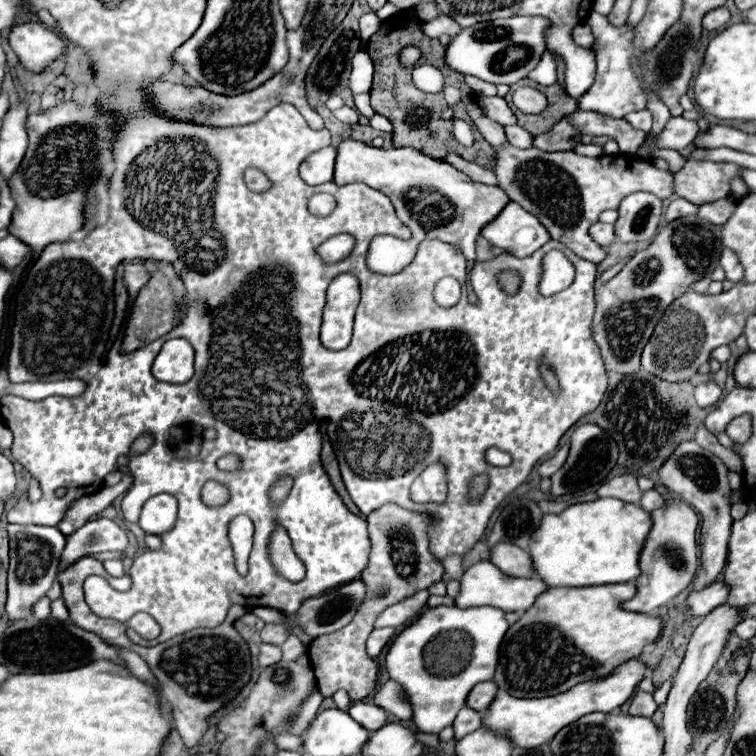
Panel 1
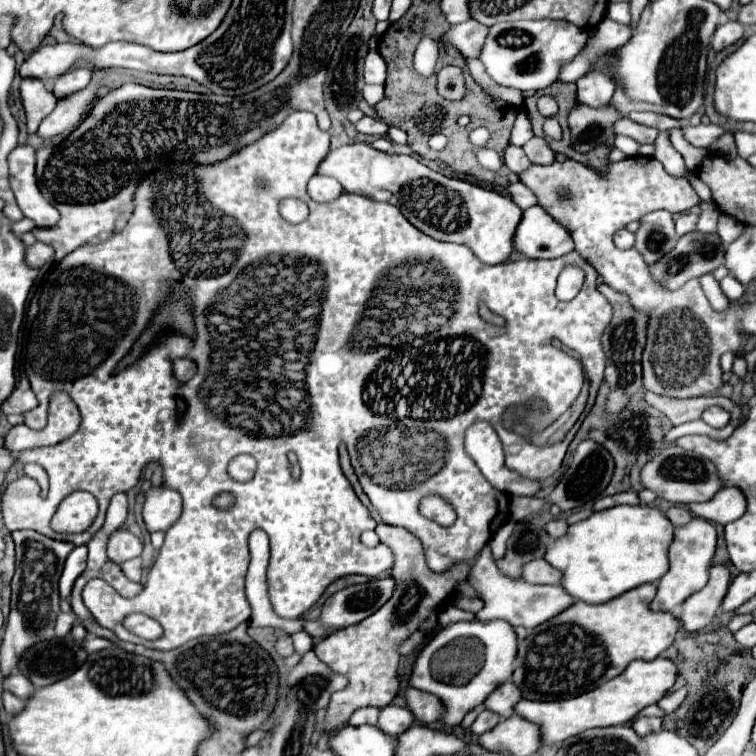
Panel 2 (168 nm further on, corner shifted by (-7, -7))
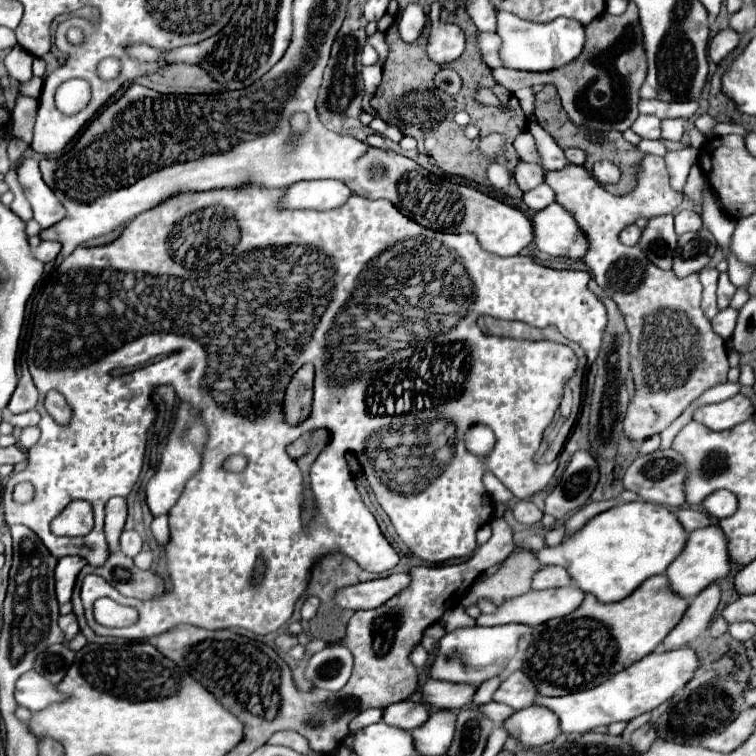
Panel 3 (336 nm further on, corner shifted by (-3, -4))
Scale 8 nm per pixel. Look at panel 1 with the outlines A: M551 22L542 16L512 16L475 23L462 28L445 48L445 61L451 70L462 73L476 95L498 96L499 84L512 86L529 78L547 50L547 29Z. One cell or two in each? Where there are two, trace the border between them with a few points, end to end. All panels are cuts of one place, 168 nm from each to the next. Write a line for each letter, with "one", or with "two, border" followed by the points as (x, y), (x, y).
A: two, border (465, 76), (472, 74), (497, 85)

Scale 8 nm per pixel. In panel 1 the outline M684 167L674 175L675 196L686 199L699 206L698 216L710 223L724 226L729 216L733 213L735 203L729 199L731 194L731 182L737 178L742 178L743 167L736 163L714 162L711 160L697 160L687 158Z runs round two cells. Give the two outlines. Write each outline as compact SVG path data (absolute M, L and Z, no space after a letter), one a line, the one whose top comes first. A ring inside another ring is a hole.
M687 158L686 161L684 167L674 175L675 196L686 199L693 205L701 206L705 203L713 203L719 199L729 198L731 182L743 176L743 167L739 167L736 163L692 158Z
M719 199L713 203L699 206L698 216L714 225L724 226L729 216L732 215L733 208L735 208L735 203L731 199Z

